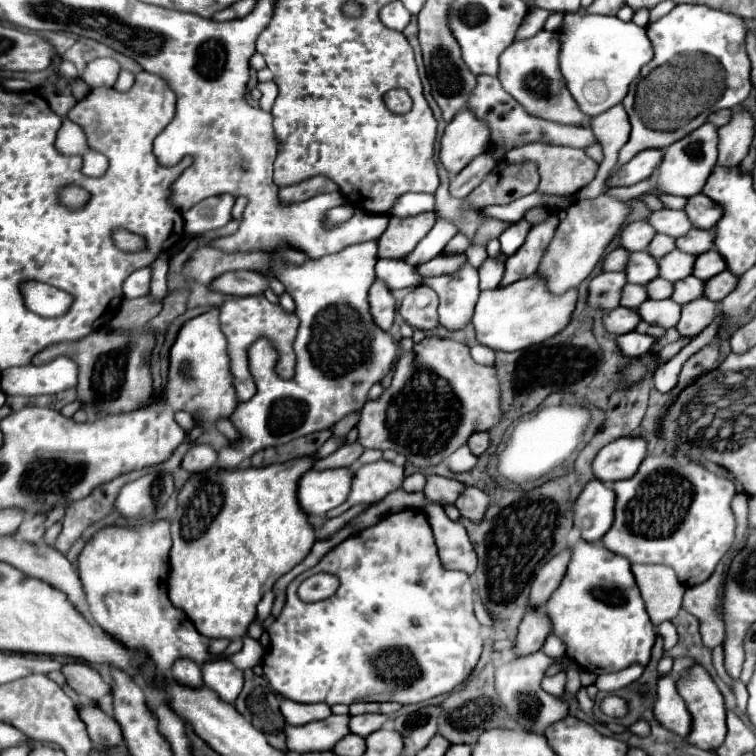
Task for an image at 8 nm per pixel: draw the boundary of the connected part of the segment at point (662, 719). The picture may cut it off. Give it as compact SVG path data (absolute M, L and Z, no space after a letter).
M669 673L659 679L657 685L657 703L655 703L655 719L669 731L677 735L687 735L691 729L691 715L685 707L685 701L675 689L677 673Z

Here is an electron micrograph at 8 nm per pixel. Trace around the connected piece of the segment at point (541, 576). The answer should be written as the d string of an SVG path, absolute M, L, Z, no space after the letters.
M563 551L561 555L553 557L535 577L531 585L531 595L529 595L529 609L541 609L545 601L551 597L551 593L559 587L561 579L565 577L567 563L569 563L569 551Z

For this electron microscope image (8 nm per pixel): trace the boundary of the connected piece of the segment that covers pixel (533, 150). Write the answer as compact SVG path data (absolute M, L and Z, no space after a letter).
M527 143L519 149L513 149L507 153L507 161L519 163L519 161L535 161L541 173L541 183L539 183L539 193L549 193L549 195L573 195L581 187L585 187L597 173L597 163L589 159L583 149L573 149L573 147L557 147L557 145L547 145L547 143Z

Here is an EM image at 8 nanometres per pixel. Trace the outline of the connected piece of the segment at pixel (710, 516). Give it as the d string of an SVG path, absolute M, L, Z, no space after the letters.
M649 455L643 459L639 471L625 481L613 481L609 485L615 491L615 521L603 535L603 545L627 557L631 563L647 565L669 565L675 569L679 581L685 587L703 583L713 573L719 559L733 543L735 517L731 511L731 499L735 495L735 483L727 477L719 477L705 467L691 463L687 457Z

